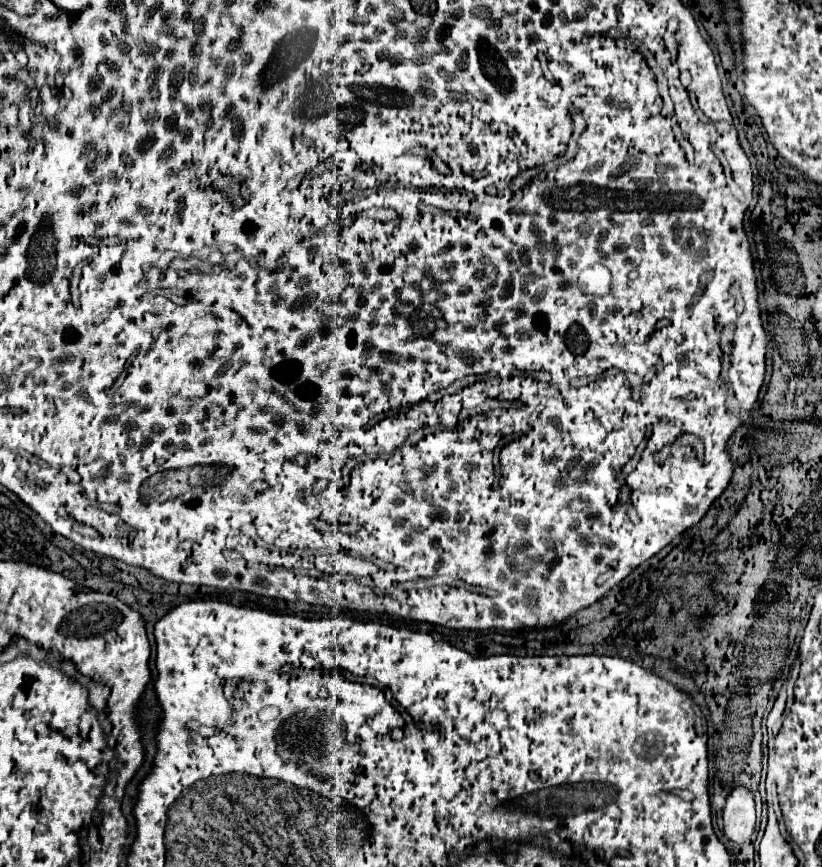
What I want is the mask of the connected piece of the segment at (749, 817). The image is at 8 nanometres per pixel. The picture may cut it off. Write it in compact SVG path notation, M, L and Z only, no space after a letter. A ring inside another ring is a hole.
M736 786L726 796L726 804L722 810L722 830L730 842L742 844L746 842L756 824L754 796L746 786Z

